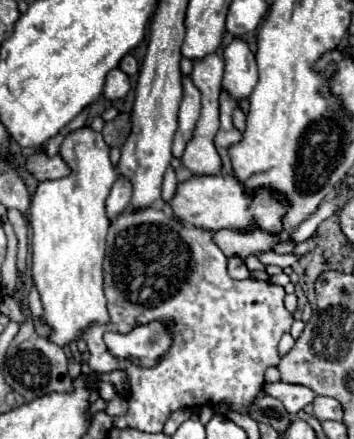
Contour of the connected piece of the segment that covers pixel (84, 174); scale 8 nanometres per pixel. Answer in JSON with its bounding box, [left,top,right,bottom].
[30,128,116,346]

